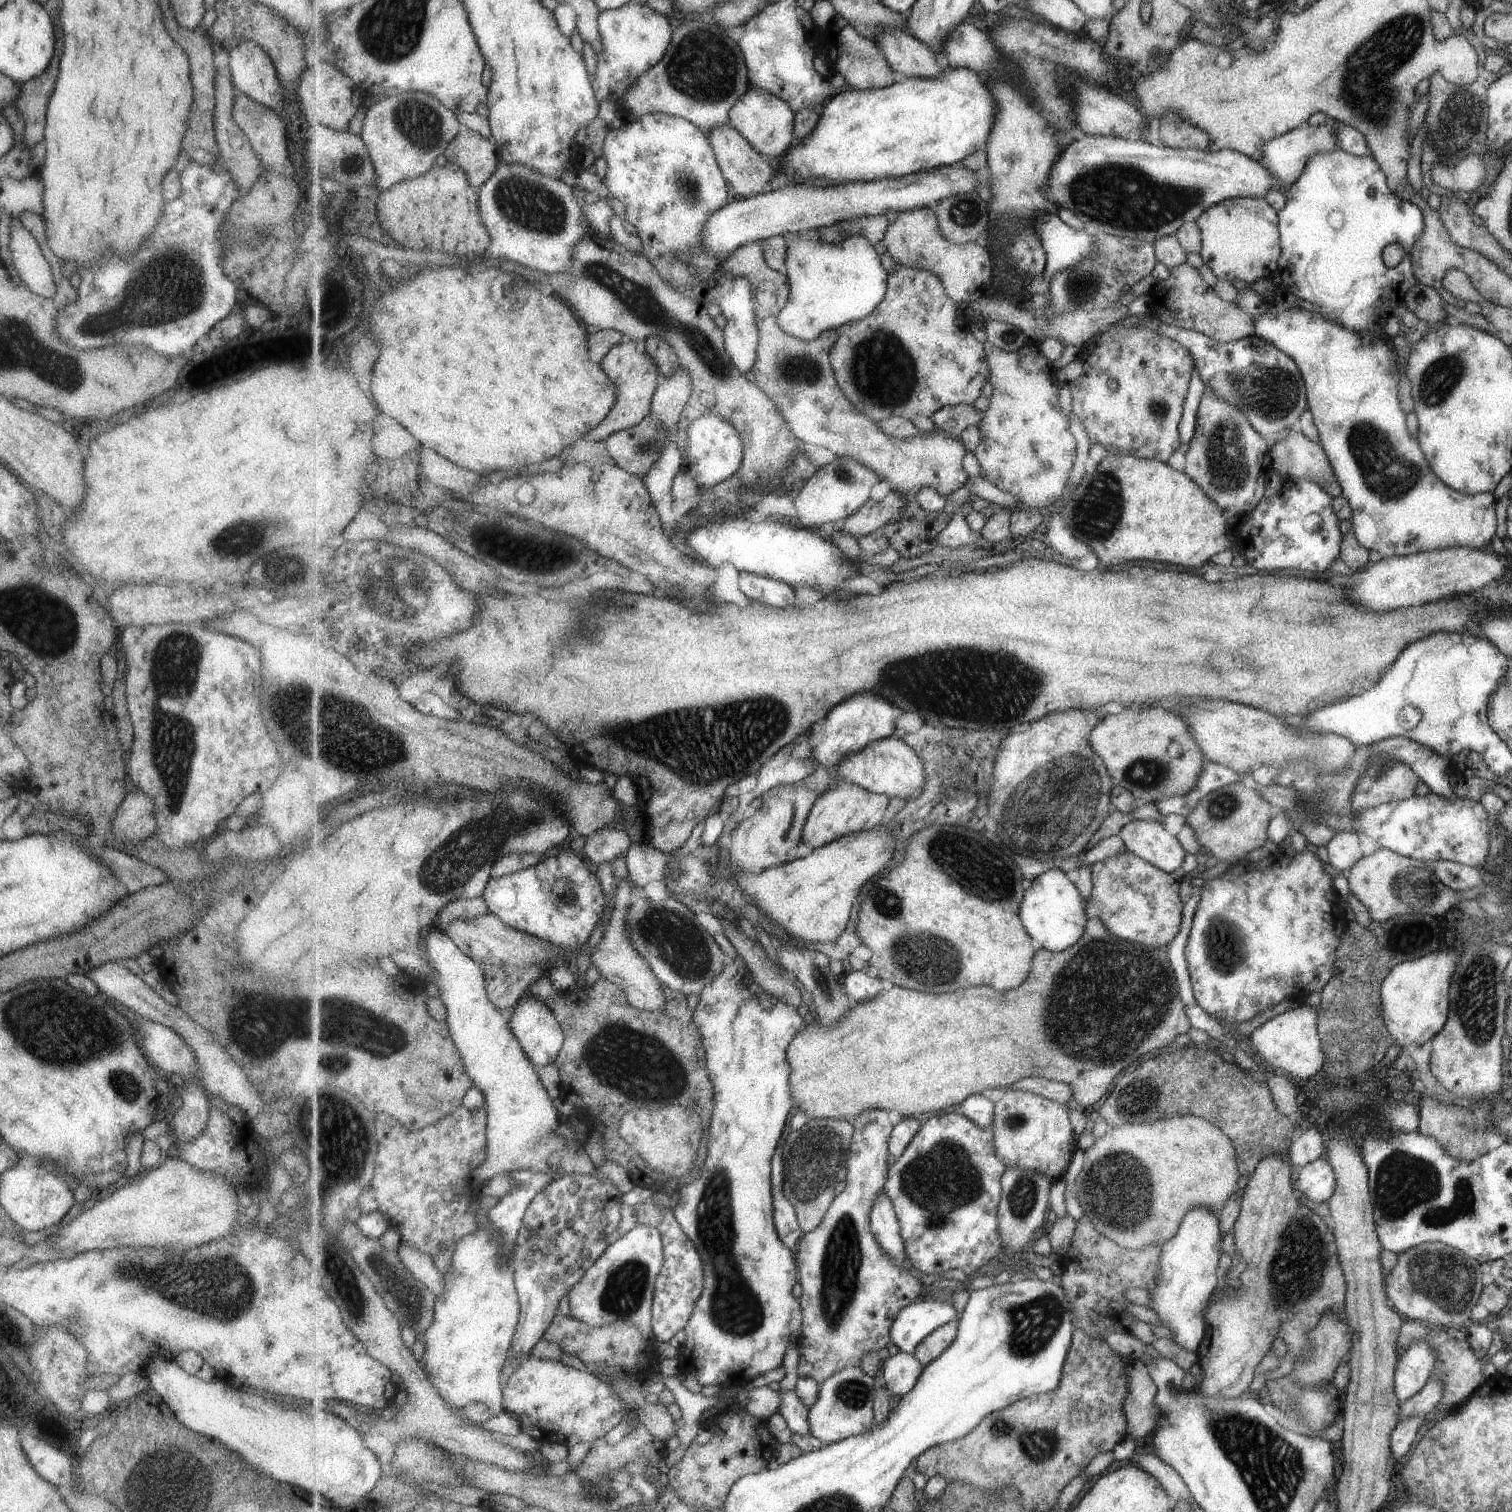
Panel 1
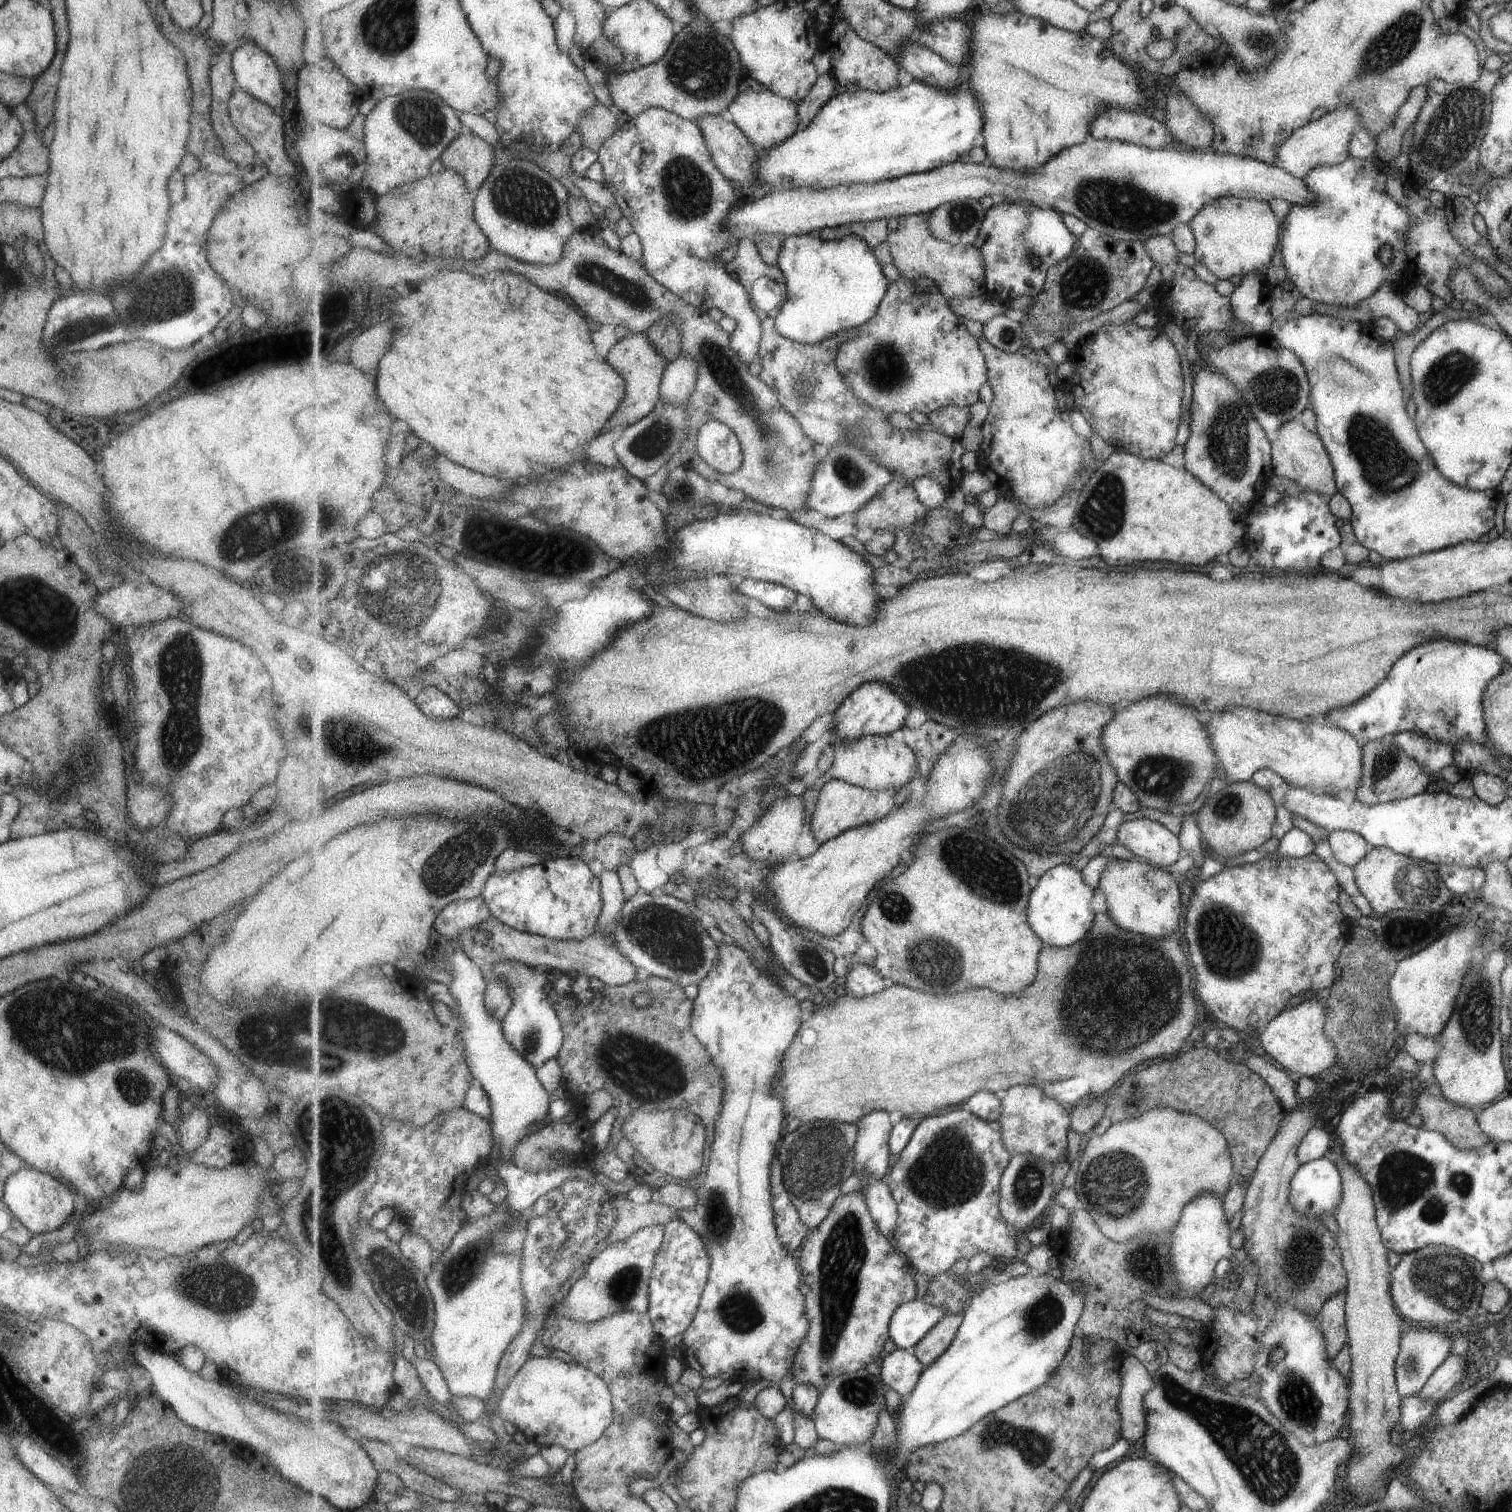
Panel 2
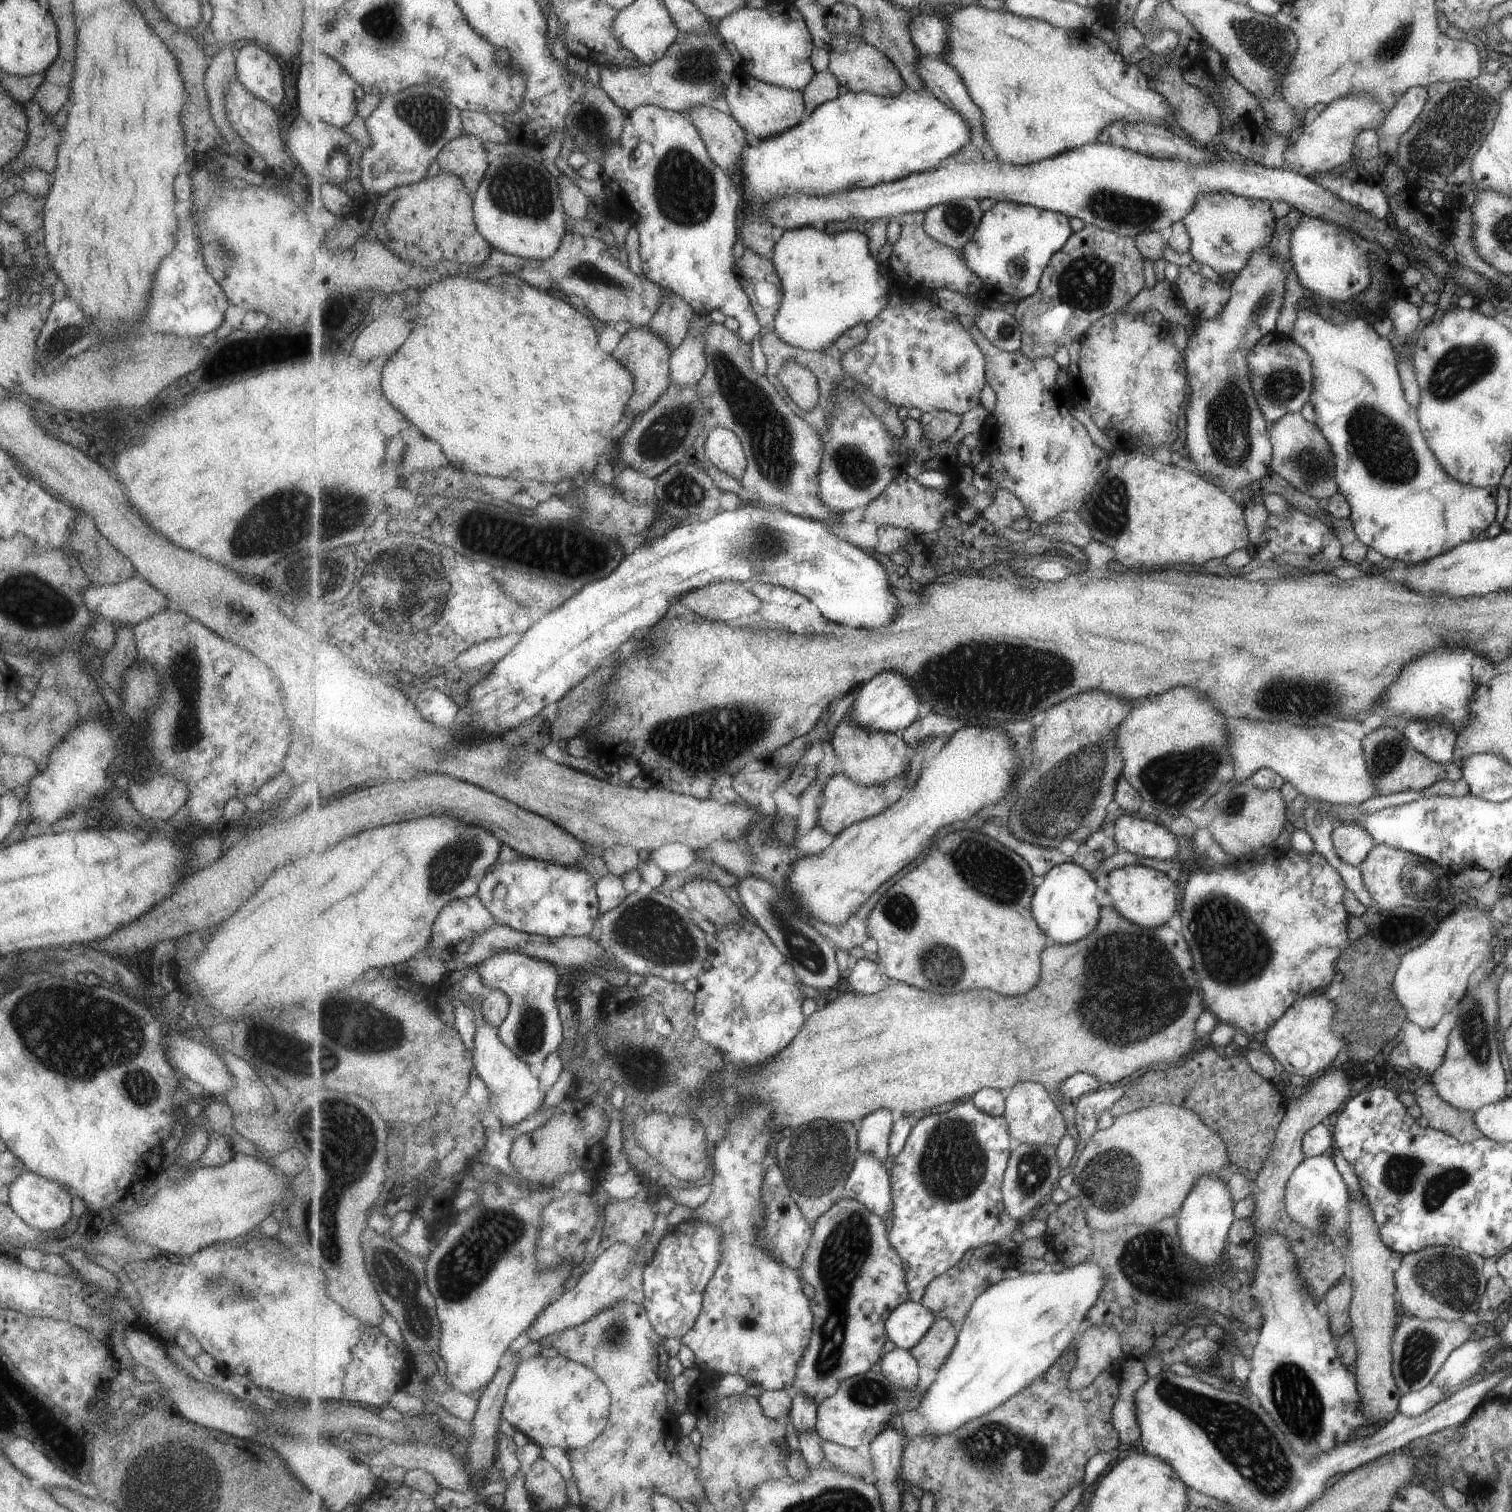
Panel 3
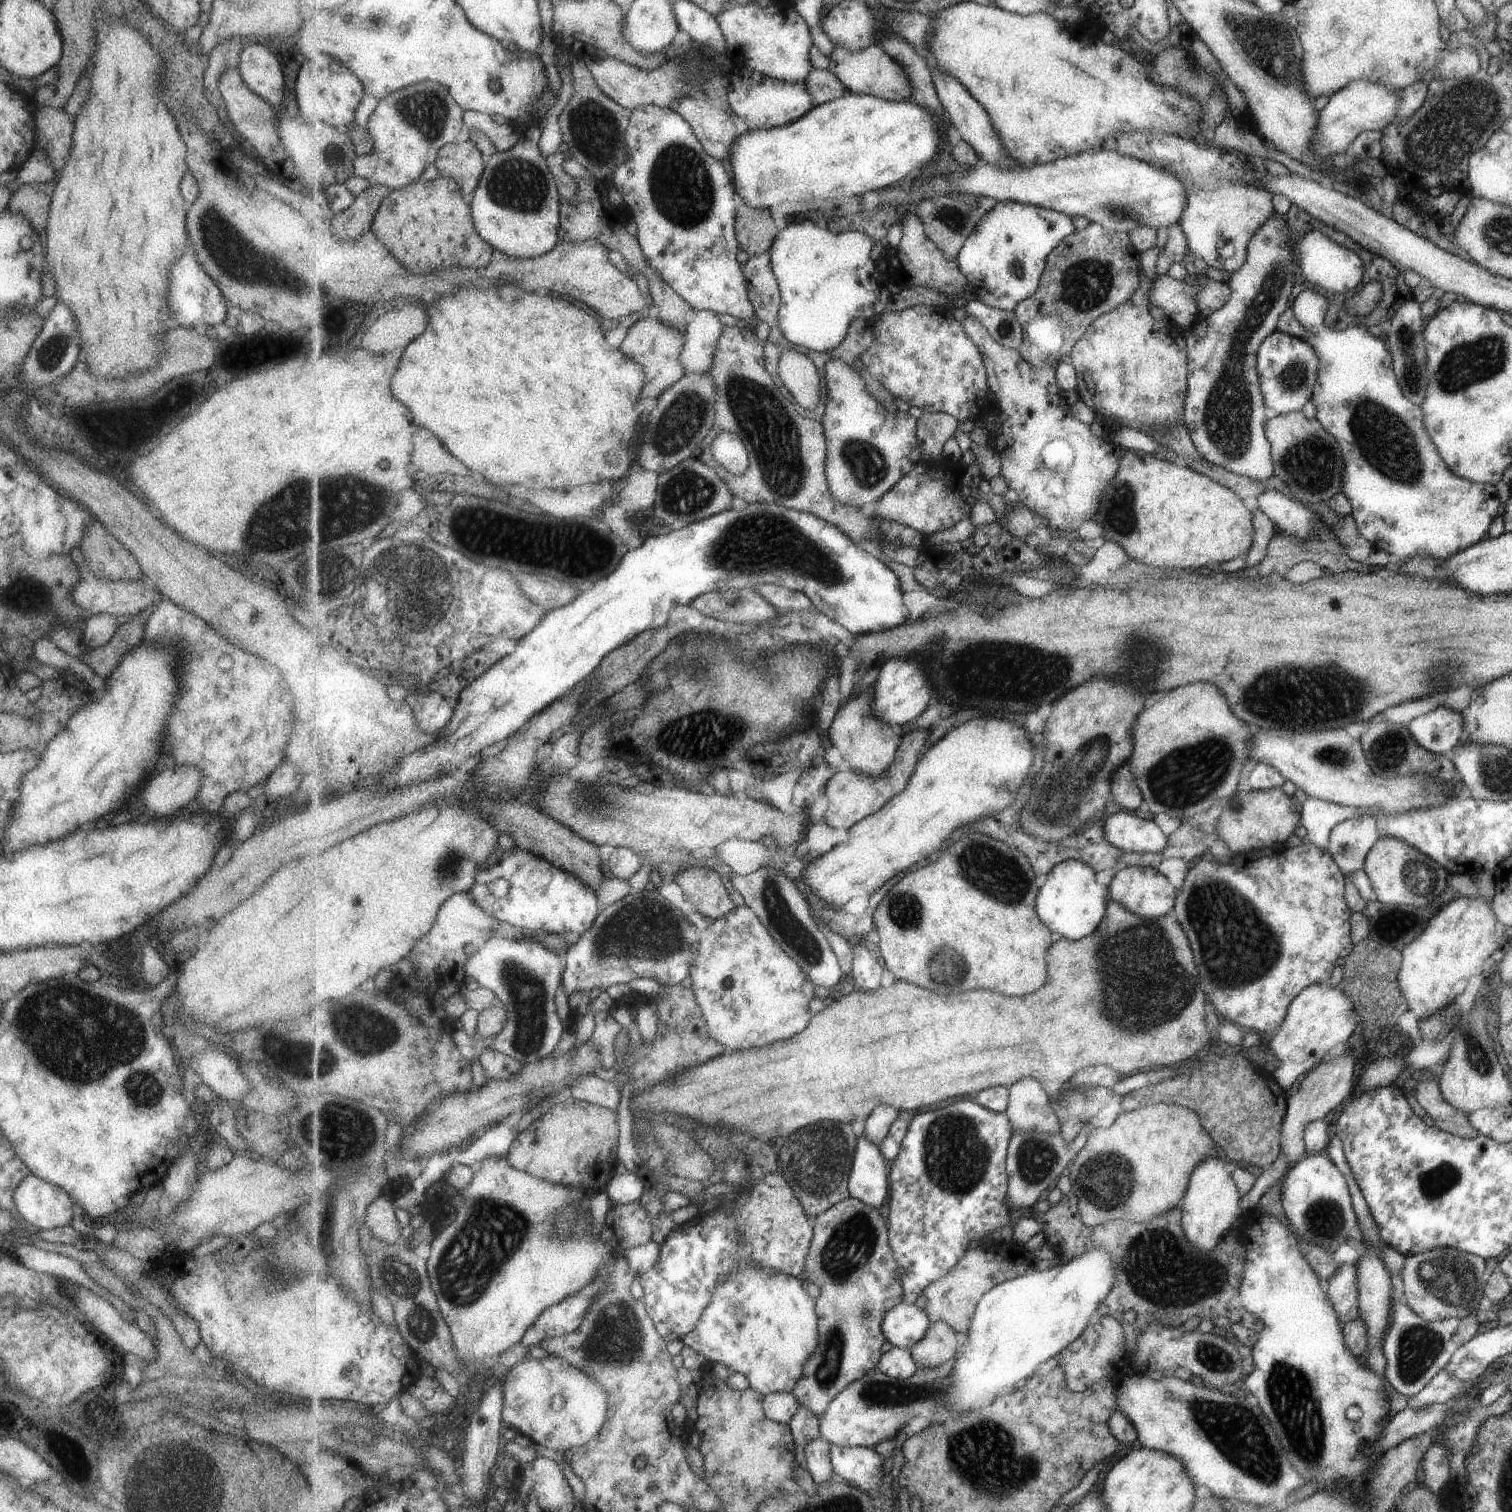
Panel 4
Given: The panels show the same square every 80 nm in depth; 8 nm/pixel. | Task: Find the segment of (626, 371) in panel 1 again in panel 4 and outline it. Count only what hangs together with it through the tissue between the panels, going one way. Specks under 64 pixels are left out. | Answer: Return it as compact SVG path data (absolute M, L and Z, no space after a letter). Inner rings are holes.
M655 313L649 318L639 319L630 327L627 337L619 350L629 360L639 362L645 368L645 386L641 390L641 398L656 398L674 386L685 374L685 366L679 362L681 348L685 346L685 333L679 328L667 326L661 320L657 320Z

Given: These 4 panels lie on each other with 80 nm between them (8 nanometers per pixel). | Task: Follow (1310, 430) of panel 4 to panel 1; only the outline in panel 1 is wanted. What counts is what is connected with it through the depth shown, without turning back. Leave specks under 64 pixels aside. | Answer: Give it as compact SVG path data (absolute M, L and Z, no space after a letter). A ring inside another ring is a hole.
M1297 426L1289 428L1288 434L1277 441L1270 450L1271 466L1273 470L1282 476L1313 480L1321 487L1331 498L1342 494L1338 480L1335 478L1334 469L1331 466L1330 459L1327 458L1326 451L1322 449L1320 443L1312 442L1305 437Z

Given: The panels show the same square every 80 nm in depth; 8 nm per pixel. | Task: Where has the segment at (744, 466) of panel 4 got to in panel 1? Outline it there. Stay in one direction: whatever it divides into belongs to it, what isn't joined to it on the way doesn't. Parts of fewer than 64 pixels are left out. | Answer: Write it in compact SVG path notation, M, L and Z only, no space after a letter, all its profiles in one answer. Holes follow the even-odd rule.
M703 415L689 427L688 450L685 452L686 469L701 484L711 486L721 480L731 482L733 474L742 468L742 462L746 453L740 431L727 419L718 415Z

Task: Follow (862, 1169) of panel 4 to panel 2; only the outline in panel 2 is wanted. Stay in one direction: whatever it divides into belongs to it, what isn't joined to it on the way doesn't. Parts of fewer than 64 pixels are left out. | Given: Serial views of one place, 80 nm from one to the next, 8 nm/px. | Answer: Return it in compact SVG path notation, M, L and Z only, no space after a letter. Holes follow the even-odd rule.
M865 1169L854 1171L841 1184L841 1193L862 1191L870 1207L873 1220L877 1221L881 1234L895 1242L895 1229L898 1225L898 1204L891 1187L885 1178L876 1177Z

